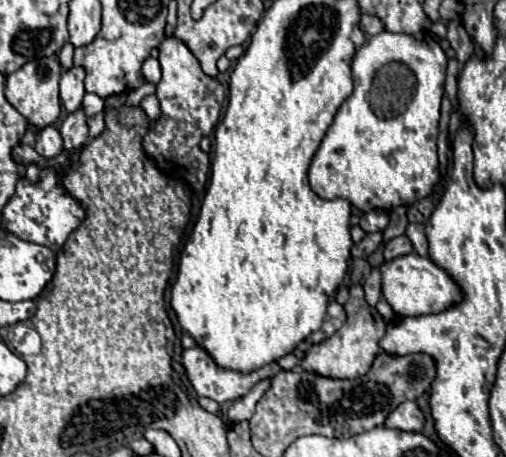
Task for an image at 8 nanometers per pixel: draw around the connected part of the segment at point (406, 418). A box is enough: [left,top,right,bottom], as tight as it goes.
[385,402,425,432]

